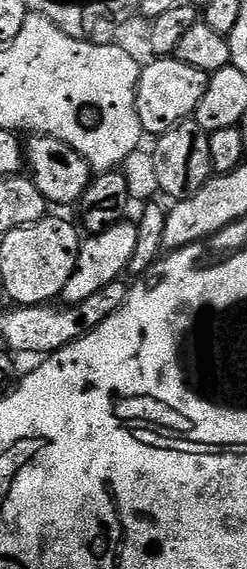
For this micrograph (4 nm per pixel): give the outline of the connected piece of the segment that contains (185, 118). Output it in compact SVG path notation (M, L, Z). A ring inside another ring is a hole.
M156 57L153 63L145 62L140 72L138 89L136 90L136 108L138 109L138 121L140 130L145 136L159 137L170 133L179 123L189 122L195 116L198 105L203 99L203 94L208 89L210 80L209 72L202 69L194 69L194 65L186 65L181 59L175 57Z

